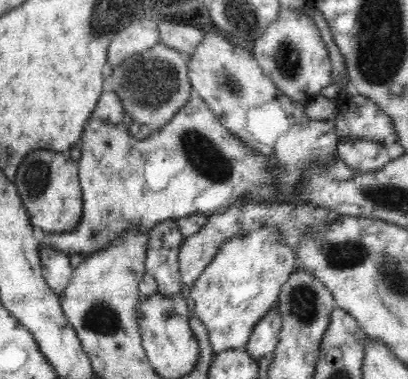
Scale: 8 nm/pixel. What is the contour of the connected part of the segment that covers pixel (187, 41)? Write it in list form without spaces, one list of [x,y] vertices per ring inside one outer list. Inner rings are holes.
[[[159,22],[160,43],[175,48],[187,60],[193,56],[195,47],[203,40],[205,32],[189,26],[189,24],[175,24],[175,22]]]

